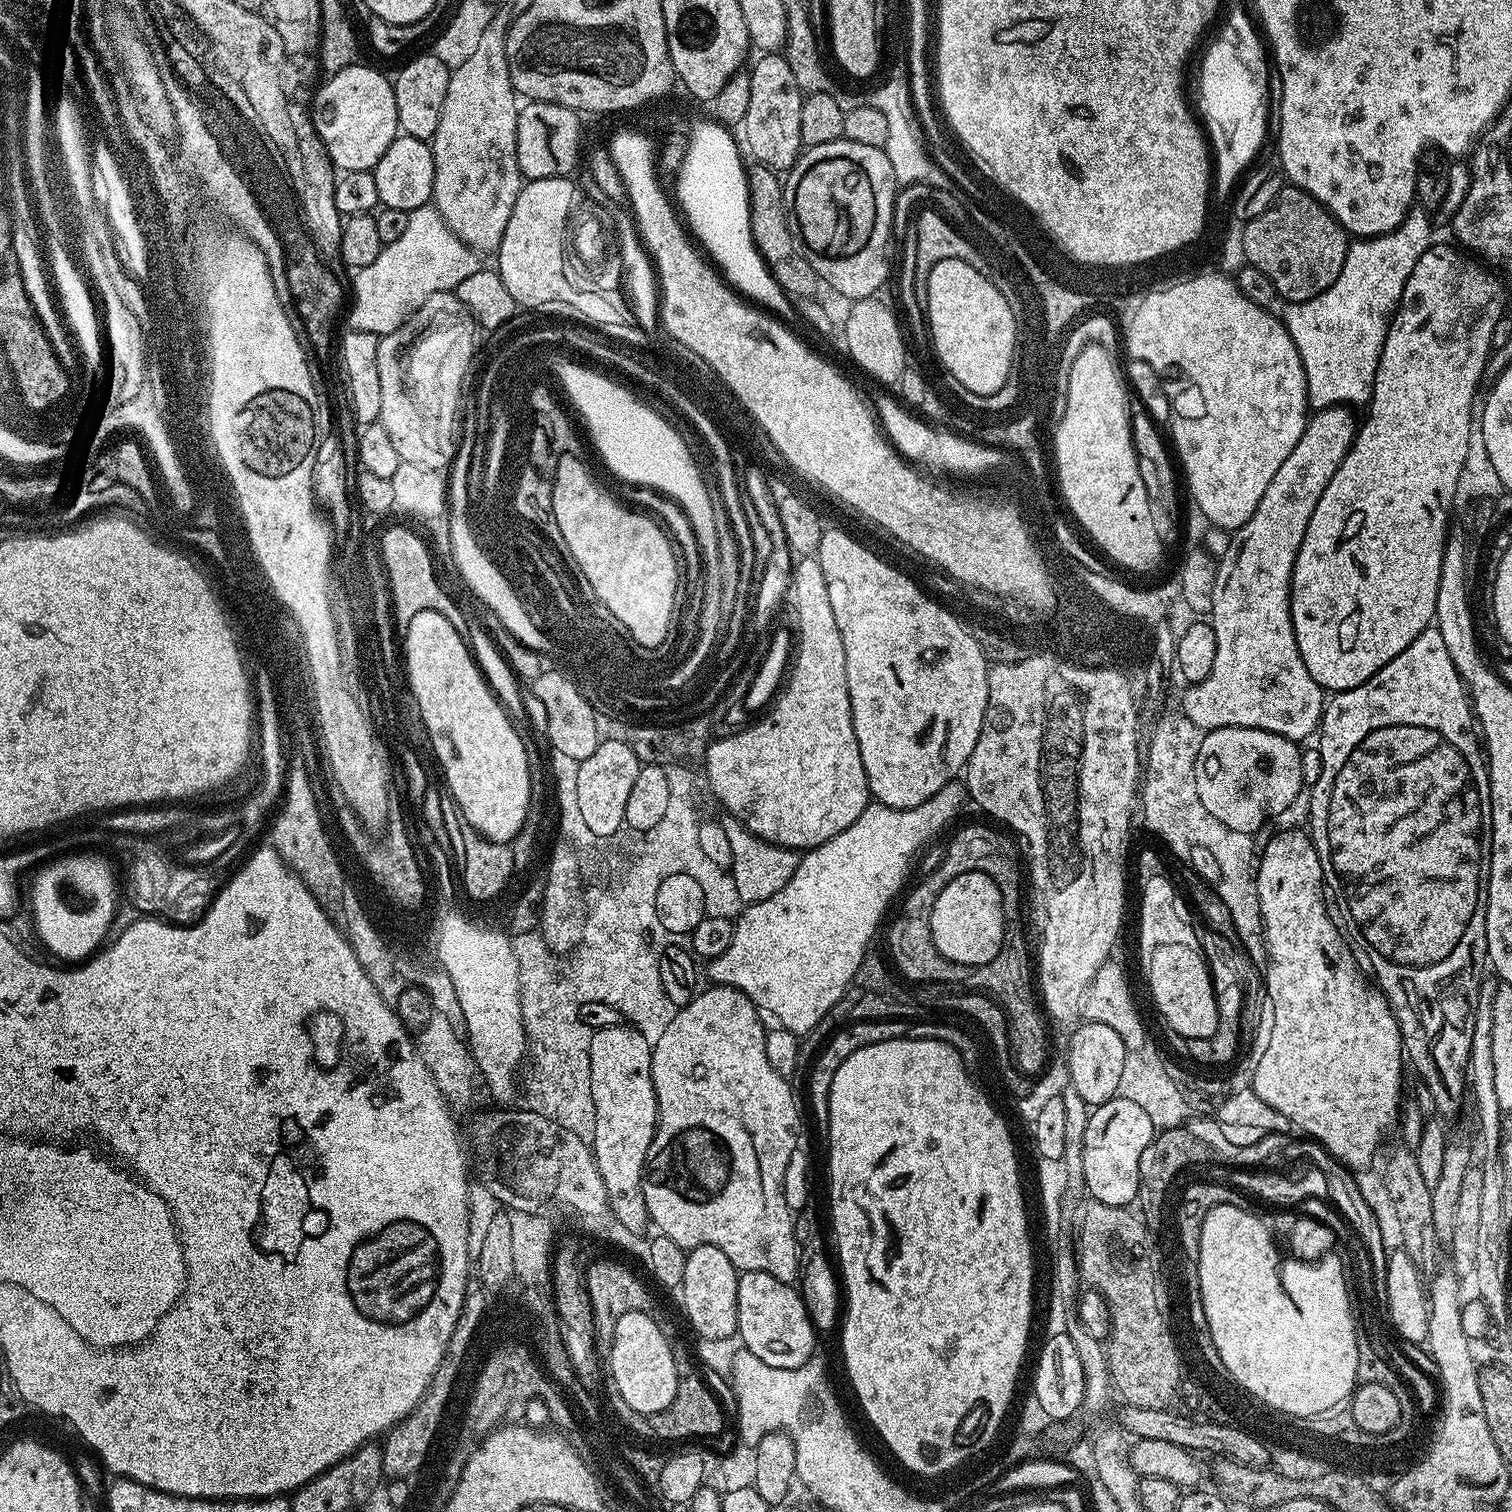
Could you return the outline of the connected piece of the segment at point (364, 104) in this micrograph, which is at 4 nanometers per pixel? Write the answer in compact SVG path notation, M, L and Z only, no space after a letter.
M360 63L331 73L310 100L312 124L341 173L372 172L390 142L396 140L400 126L393 81L378 69Z

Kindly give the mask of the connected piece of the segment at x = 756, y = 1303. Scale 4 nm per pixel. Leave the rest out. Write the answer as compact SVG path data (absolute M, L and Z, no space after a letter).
M740 1272L738 1275L738 1340L750 1354L762 1358L766 1366L802 1366L817 1351L818 1333L808 1317L804 1297L792 1284L765 1272Z

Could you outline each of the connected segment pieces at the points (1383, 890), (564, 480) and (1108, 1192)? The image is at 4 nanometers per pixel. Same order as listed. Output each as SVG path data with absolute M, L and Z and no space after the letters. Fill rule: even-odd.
M1382 726L1362 742L1346 758L1346 766L1338 770L1336 781L1332 787L1332 801L1328 807L1328 821L1322 829L1324 836L1324 848L1326 863L1324 866L1324 883L1330 891L1344 892L1344 900L1348 900L1348 912L1352 912L1352 920L1348 923L1351 935L1358 946L1372 946L1367 948L1372 954L1376 954L1386 964L1412 964L1412 966L1432 964L1436 966L1436 960L1440 956L1448 956L1452 948L1456 948L1456 940L1460 940L1460 932L1464 932L1464 924L1468 924L1468 916L1472 916L1472 904L1476 904L1476 852L1482 846L1480 840L1480 828L1491 829L1492 826L1492 801L1488 798L1487 787L1482 786L1481 781L1475 780L1468 771L1466 758L1450 746L1450 742L1443 740L1434 730L1426 730L1422 726ZM1386 916L1398 916L1396 922L1370 922L1370 920L1388 920Z
M565 459L560 463L559 475L556 477L555 506L560 526L572 545L572 551L579 556L584 570L591 577L592 584L603 596L607 615L627 633L636 644L647 648L657 648L668 636L672 628L672 611L674 594L678 583L676 556L672 553L672 544L668 536L648 516L640 512L631 512L623 508L612 496L607 496L596 485L591 471L580 468L576 460Z
M1113 1098L1089 1111L1082 1146L1083 1187L1087 1195L1110 1207L1125 1207L1140 1194L1142 1150L1150 1146L1154 1129L1142 1106L1123 1098Z

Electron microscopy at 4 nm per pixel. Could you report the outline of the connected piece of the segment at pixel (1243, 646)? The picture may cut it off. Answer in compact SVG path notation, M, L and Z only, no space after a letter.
M1333 406L1317 411L1315 413L1316 417L1313 420L1311 417L1305 423L1302 438L1298 438L1298 446L1294 446L1294 450L1290 450L1290 458L1286 458L1286 462L1282 462L1282 466L1278 466L1278 474L1274 474L1274 478L1270 478L1270 486L1266 486L1266 494L1262 494L1262 502L1258 502L1258 508L1254 510L1252 517L1243 526L1231 533L1232 541L1229 542L1228 549L1224 552L1224 557L1221 560L1219 558L1218 563L1215 565L1215 575L1220 578L1220 584L1224 584L1224 644L1220 644L1220 655L1214 654L1212 669L1207 678L1201 680L1199 684L1192 685L1194 690L1191 692L1187 704L1187 716L1191 722L1194 722L1199 727L1204 727L1207 730L1214 728L1257 728L1258 730L1273 732L1278 736L1284 736L1288 740L1297 742L1303 742L1311 732L1313 735L1319 729L1320 717L1324 714L1326 692L1325 689L1320 687L1318 682L1314 682L1310 670L1306 670L1296 645L1296 635L1292 630L1292 616L1288 610L1290 579L1292 577L1292 566L1296 561L1296 551L1300 549L1302 544L1302 538L1306 532L1310 514L1314 512L1314 506L1318 504L1318 498L1322 496L1322 490L1326 488L1330 478L1338 470L1342 458L1348 453L1348 449L1352 447L1352 440L1356 436L1358 424L1357 421L1352 421L1352 416L1348 412L1351 411L1341 410L1339 407Z

